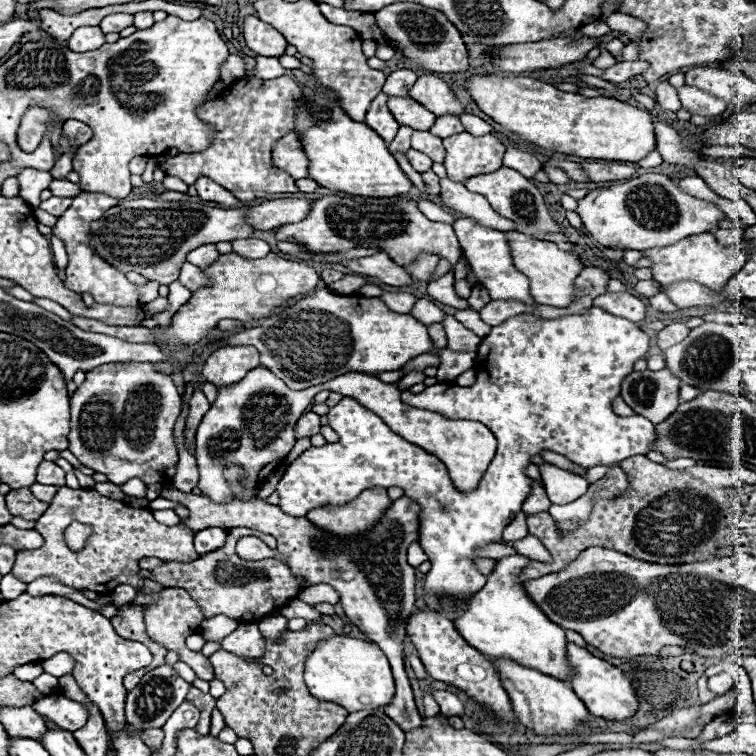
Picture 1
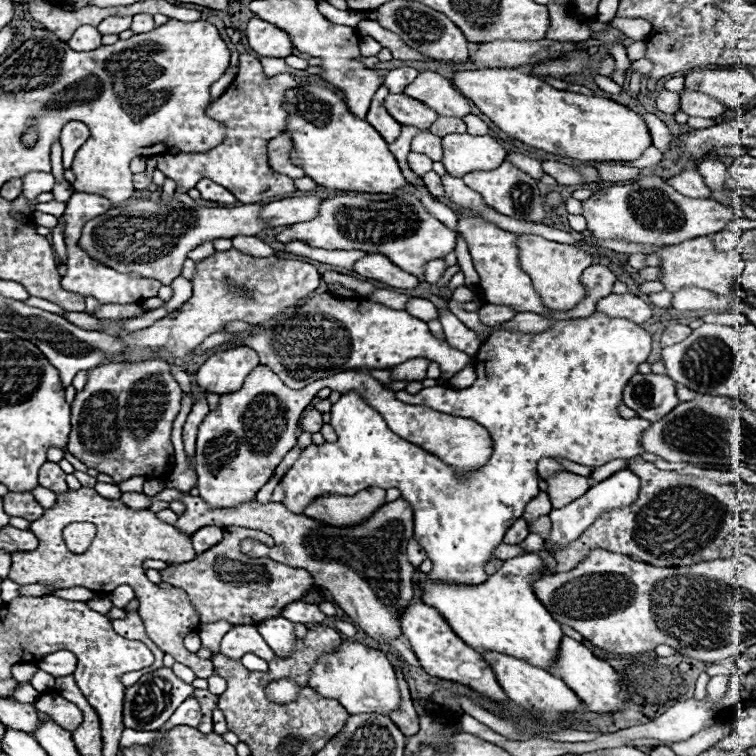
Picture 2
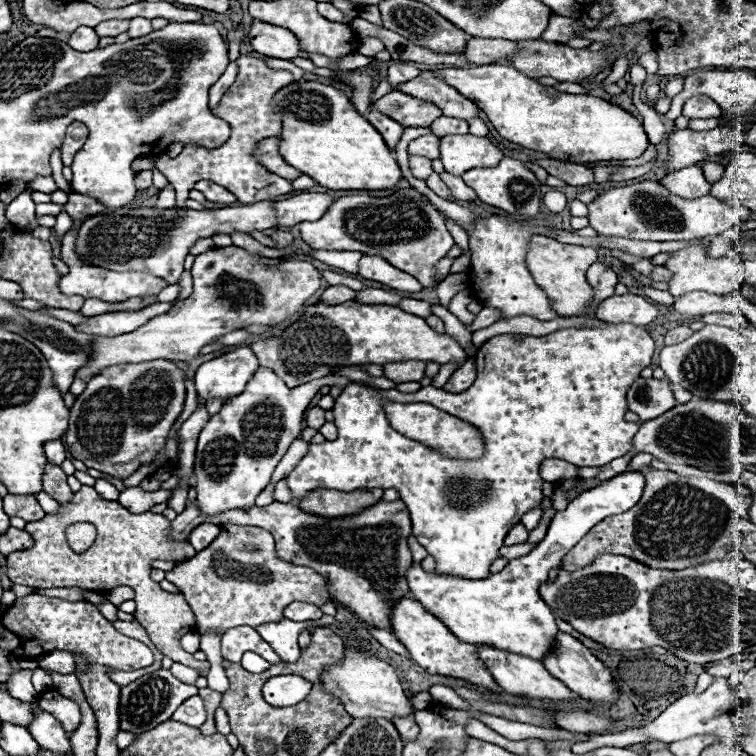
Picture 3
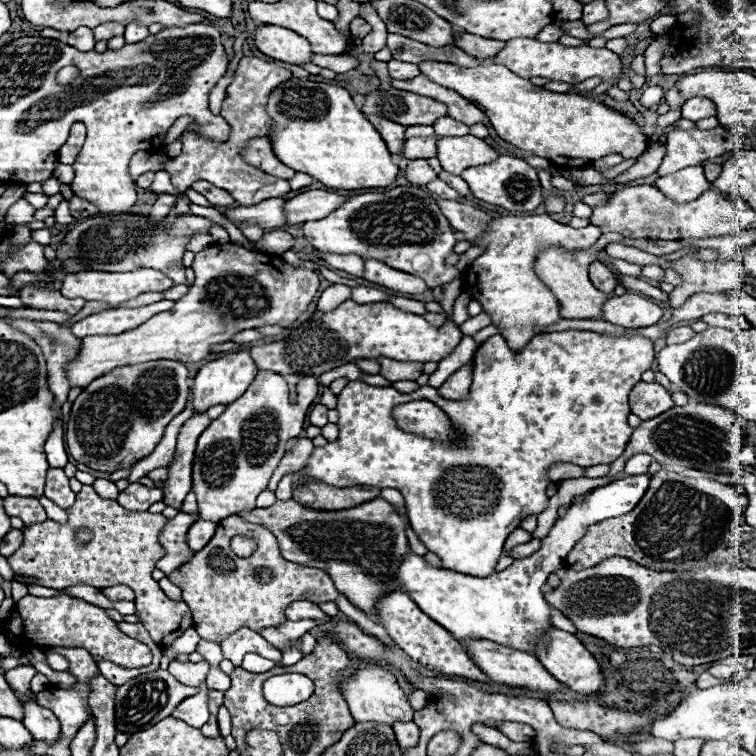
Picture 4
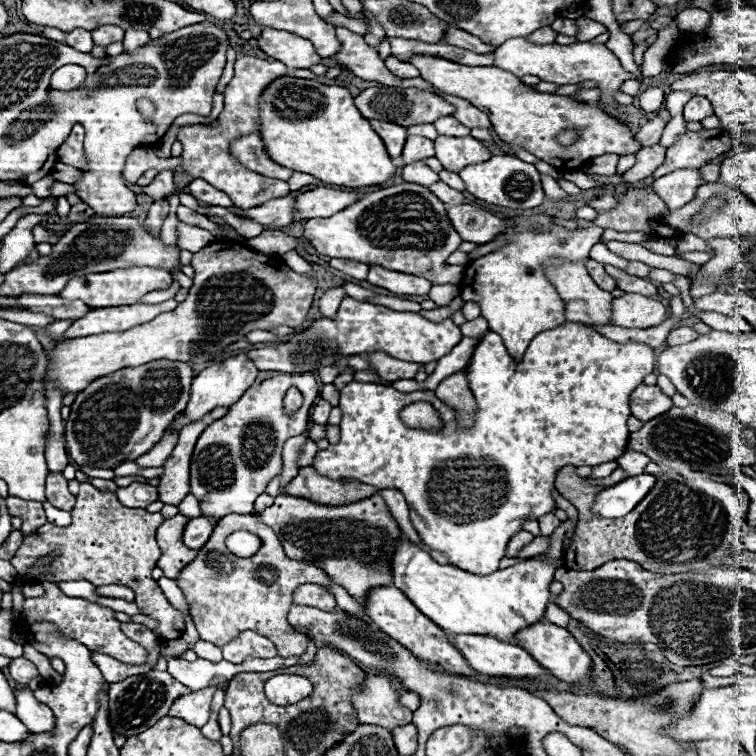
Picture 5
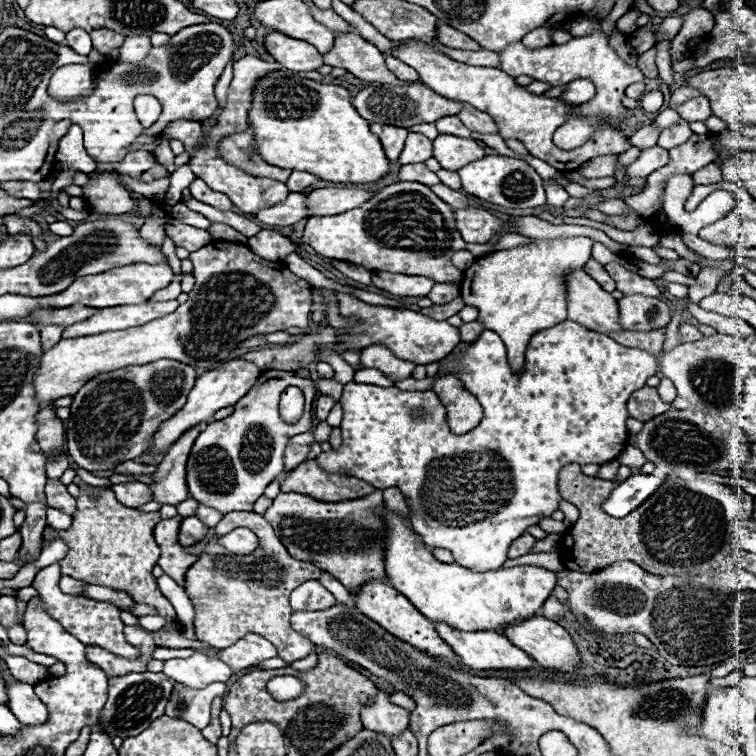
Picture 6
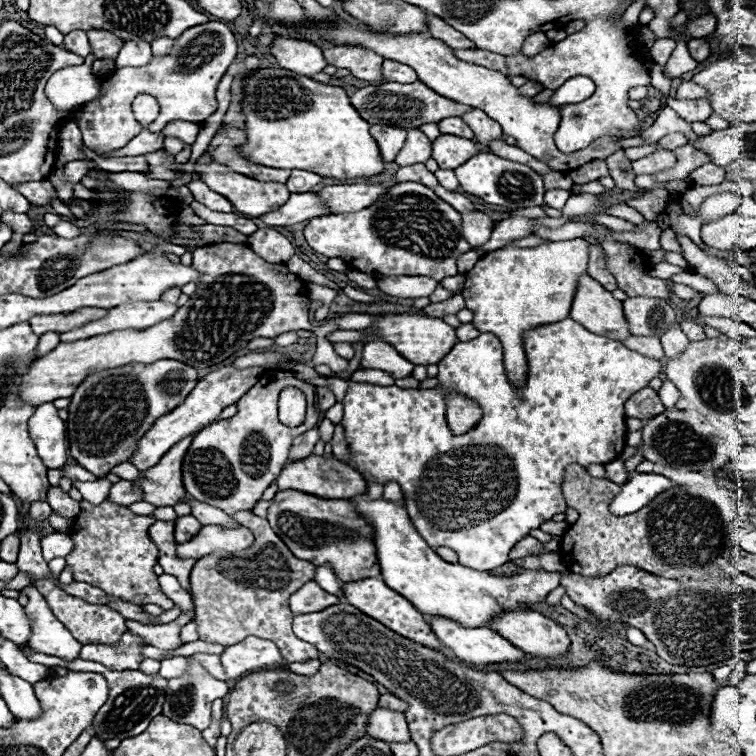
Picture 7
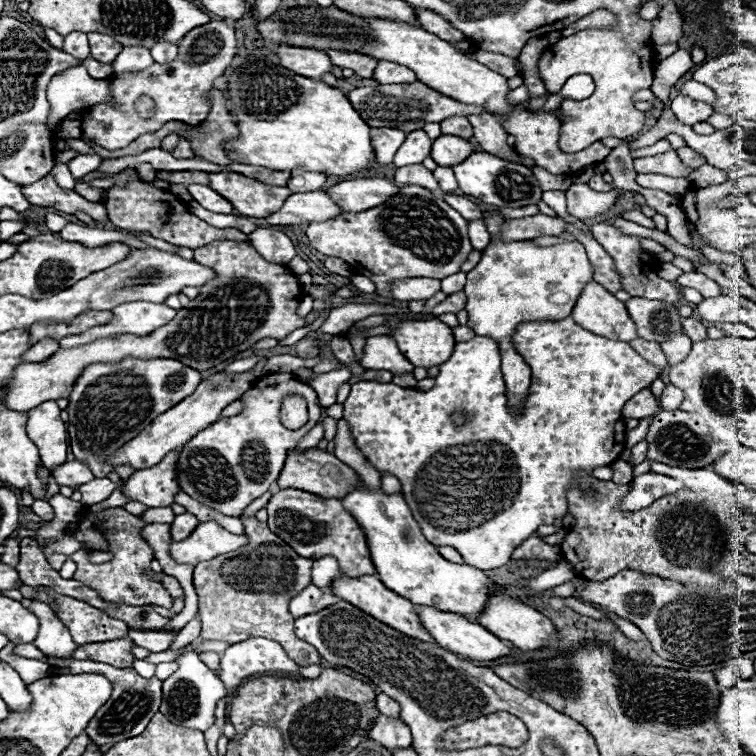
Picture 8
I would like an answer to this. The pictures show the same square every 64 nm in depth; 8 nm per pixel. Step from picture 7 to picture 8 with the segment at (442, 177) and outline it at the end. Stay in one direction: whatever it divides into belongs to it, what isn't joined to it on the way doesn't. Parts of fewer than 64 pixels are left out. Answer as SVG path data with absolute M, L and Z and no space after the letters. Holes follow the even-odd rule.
M438 166L438 168L434 170L434 178L438 180L438 184L440 184L440 188L442 188L444 192L454 192L454 190L458 188L452 168L442 168L442 166Z

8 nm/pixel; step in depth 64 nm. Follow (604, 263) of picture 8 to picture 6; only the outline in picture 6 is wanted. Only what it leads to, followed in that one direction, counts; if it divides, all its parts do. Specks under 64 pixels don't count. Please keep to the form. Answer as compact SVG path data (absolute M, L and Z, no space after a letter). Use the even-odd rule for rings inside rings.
M590 258L588 262L586 262L586 266L584 266L584 270L604 288L604 290L608 290L608 292L612 292L612 290L616 290L616 284L614 284L614 280L608 276L608 272L604 270L604 266L600 264L600 262L596 262L594 258Z

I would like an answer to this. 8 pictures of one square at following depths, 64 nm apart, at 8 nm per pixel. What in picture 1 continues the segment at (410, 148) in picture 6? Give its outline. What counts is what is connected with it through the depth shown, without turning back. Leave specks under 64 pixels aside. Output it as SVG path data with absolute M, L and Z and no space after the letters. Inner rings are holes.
M414 130L412 134L412 148L416 148L418 152L424 152L432 158L432 162L444 162L444 156L446 156L446 150L442 146L442 138L430 134L430 132L420 132L420 130Z

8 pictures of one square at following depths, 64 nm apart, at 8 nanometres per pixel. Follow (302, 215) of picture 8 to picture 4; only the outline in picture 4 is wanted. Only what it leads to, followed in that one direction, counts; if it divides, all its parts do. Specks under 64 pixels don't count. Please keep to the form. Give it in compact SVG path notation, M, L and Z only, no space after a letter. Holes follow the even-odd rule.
M270 198L270 200L264 200L254 206L238 206L238 208L226 210L222 216L226 216L236 226L258 224L264 230L272 230L272 228L280 228L286 224L282 206L284 206L284 200Z

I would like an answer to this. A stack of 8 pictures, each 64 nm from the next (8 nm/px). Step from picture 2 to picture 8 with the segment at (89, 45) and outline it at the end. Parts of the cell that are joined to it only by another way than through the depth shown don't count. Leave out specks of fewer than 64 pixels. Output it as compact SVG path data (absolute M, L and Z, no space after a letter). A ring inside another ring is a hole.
M70 32L66 38L64 38L64 52L80 58L80 60L86 60L90 56L90 46L88 46L88 38L84 32Z

